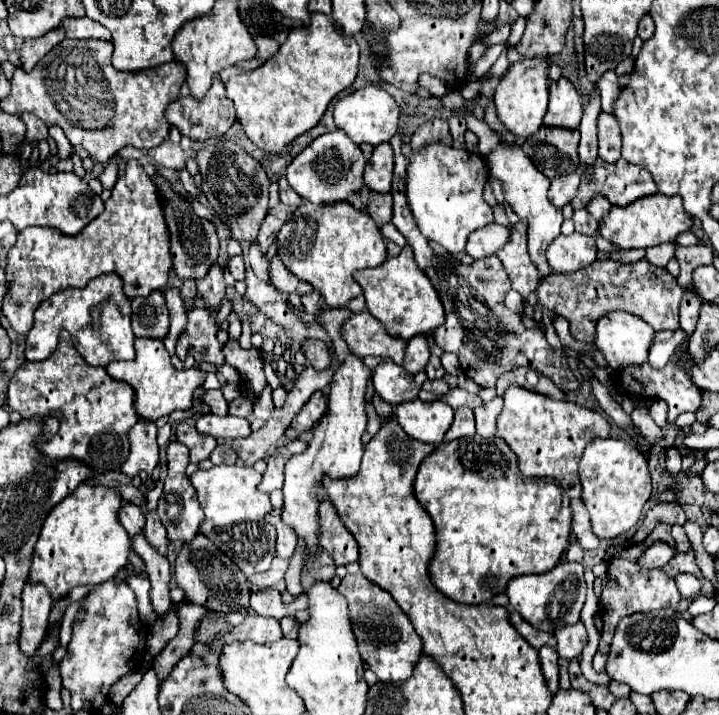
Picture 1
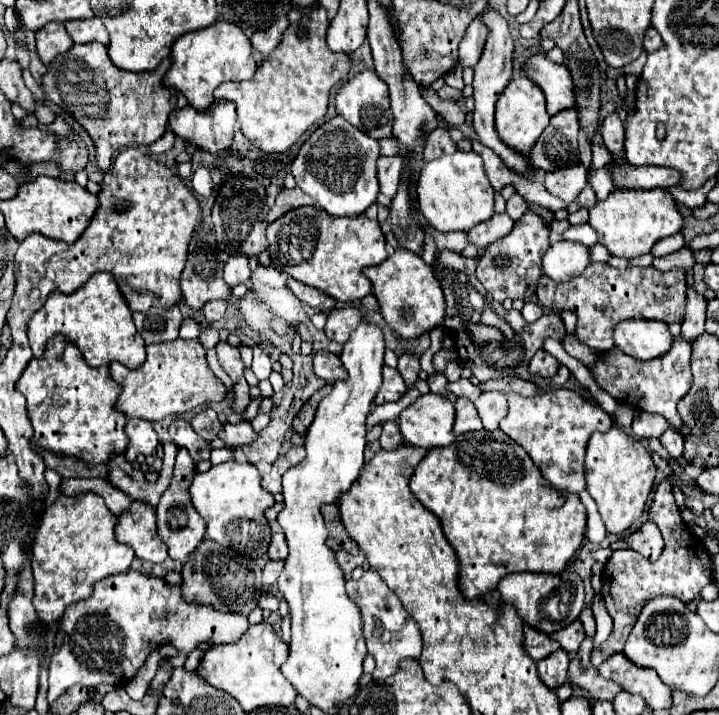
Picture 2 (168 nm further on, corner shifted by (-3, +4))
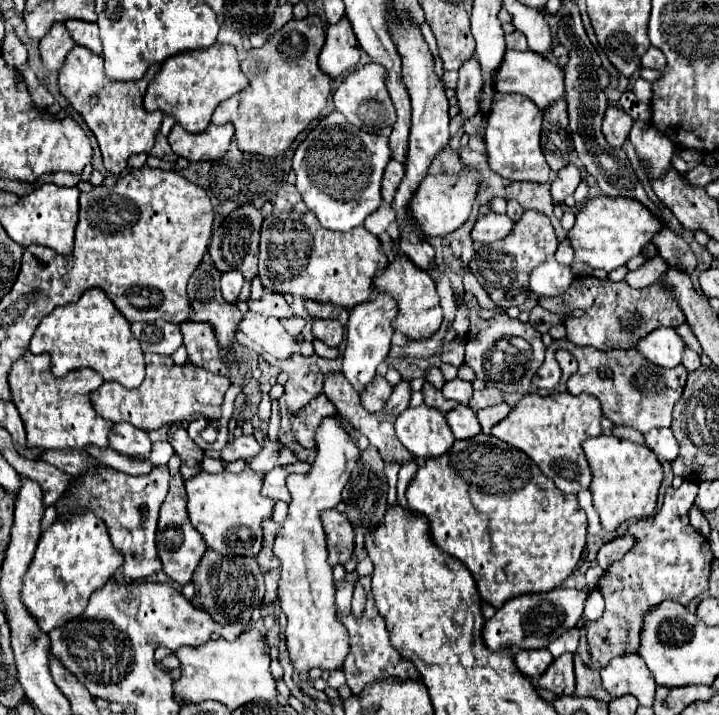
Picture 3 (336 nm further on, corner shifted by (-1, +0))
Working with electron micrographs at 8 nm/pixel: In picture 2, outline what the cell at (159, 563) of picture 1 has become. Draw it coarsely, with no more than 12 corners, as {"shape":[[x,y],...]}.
{"shape":[[132,500],[118,516],[116,540],[158,563],[168,548],[156,532],[156,508]]}

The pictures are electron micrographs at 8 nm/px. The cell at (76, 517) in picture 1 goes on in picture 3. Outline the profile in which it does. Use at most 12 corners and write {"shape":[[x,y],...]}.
{"shape":[[94,512],[40,536],[22,602],[50,632],[124,564]]}

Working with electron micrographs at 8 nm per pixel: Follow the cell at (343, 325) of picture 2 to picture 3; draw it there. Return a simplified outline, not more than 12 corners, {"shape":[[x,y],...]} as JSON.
{"shape":[[314,320],[312,334],[340,346],[344,326],[338,320]]}

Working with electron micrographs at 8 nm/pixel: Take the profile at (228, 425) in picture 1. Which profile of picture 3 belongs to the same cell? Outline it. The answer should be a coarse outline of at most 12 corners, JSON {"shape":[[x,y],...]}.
{"shape":[[236,436],[222,448],[222,460],[244,460],[260,452],[254,436]]}

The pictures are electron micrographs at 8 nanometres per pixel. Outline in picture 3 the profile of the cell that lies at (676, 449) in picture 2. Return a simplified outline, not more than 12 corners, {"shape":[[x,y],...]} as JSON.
{"shape":[[654,428],[644,440],[660,460],[672,462],[678,444],[670,428]]}

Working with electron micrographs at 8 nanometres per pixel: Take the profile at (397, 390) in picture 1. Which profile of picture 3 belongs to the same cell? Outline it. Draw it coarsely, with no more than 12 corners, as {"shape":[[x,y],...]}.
{"shape":[[376,376],[362,396],[368,412],[378,412],[388,402],[392,386]]}

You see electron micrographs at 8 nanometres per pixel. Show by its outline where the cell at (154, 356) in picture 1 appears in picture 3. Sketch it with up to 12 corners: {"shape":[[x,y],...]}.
{"shape":[[146,354],[138,388],[104,382],[94,410],[140,430],[220,418],[230,388],[196,364]]}

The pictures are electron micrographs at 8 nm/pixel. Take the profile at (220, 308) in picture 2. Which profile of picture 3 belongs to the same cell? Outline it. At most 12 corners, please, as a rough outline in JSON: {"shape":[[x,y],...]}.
{"shape":[[184,322],[188,360],[216,374],[228,374],[214,328]]}

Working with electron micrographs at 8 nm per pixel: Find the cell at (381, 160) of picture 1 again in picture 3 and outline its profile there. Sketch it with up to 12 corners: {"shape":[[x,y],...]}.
{"shape":[[390,160],[382,178],[382,198],[392,202],[404,166]]}

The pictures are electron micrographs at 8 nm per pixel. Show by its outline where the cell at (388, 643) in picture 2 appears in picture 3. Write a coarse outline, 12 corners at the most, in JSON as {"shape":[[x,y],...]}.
{"shape":[[336,582],[350,634],[344,674],[360,694],[382,678],[420,678],[400,656],[368,592],[362,620],[350,614],[354,584]]}

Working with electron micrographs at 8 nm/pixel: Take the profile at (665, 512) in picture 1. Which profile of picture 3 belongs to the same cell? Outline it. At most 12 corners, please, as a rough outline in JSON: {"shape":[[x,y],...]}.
{"shape":[[634,536],[606,542],[598,552],[598,564],[608,568],[636,546]]}

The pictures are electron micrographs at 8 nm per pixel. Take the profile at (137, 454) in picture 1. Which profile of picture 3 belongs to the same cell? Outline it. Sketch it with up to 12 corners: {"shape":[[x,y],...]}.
{"shape":[[114,424],[110,446],[132,458],[148,458],[148,432]]}

